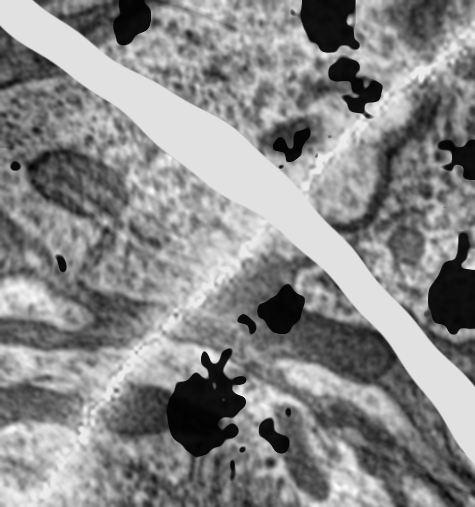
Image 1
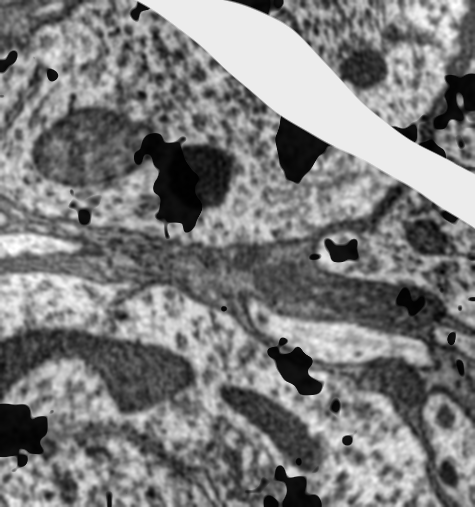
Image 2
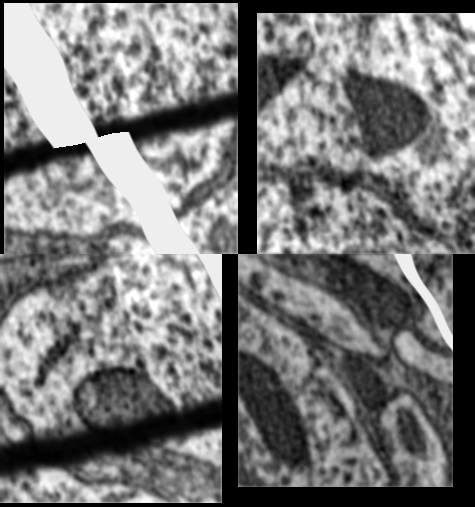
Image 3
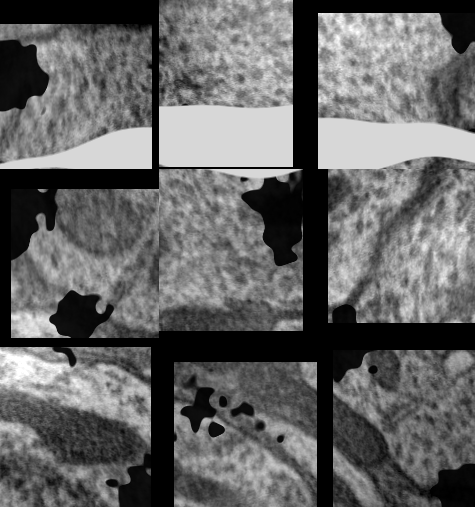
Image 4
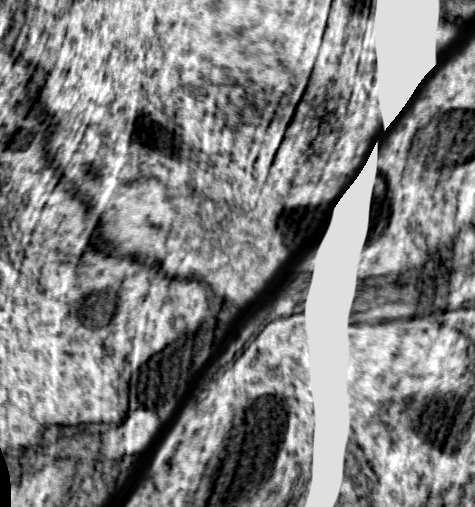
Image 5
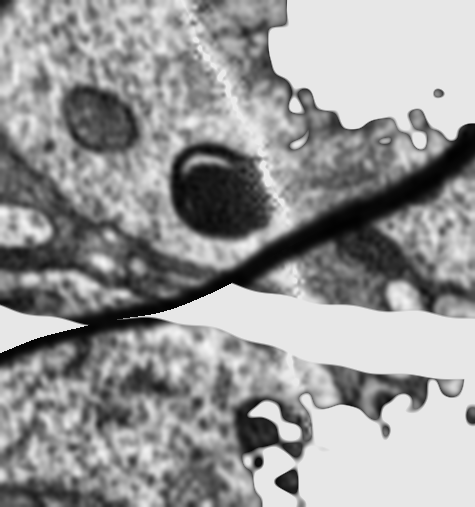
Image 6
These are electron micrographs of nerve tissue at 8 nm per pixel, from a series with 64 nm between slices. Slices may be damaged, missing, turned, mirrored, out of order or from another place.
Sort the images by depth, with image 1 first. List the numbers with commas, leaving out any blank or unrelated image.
1, 4, 2, 3, 5, 6

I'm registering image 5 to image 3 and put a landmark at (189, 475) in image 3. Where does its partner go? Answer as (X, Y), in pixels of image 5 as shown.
(360, 291)

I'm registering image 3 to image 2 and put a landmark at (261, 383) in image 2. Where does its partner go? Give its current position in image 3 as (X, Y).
(247, 342)

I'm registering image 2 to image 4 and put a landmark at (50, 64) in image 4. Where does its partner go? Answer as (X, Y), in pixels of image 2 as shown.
(67, 42)

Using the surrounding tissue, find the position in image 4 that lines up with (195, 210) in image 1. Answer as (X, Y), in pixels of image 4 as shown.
(206, 227)

